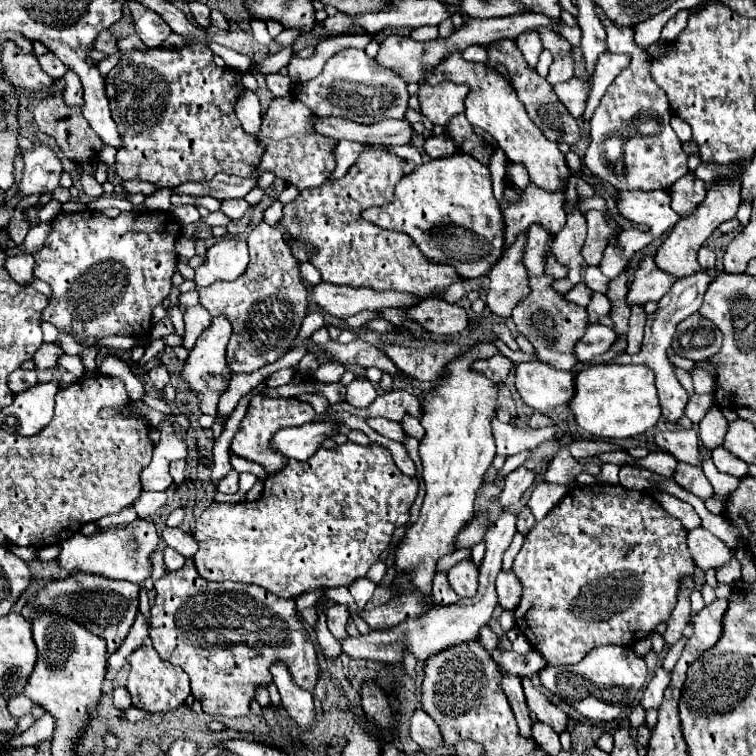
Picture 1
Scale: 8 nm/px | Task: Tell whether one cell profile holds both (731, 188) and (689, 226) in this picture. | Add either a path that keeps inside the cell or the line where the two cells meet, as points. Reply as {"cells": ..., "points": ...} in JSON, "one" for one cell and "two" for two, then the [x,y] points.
{"cells":"one","points":[[724,205],[694,227]]}

